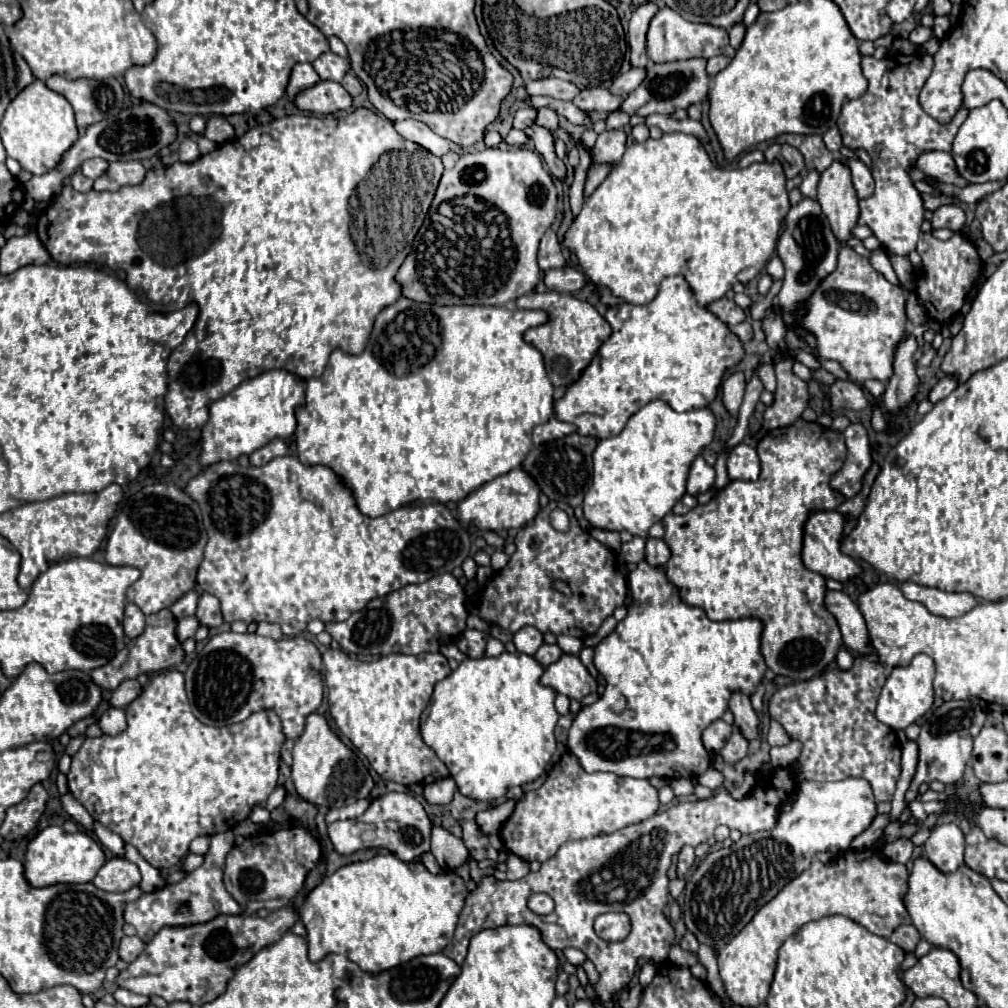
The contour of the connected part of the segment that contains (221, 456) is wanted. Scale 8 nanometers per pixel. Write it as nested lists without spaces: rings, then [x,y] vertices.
[[[274,369],[240,383],[232,393],[210,405],[210,419],[202,429],[200,465],[234,461],[264,447],[272,439],[286,439],[296,429],[296,409],[304,405],[304,385],[288,371]]]

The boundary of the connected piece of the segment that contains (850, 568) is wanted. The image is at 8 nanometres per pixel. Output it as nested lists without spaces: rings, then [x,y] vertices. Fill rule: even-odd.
[[[816,509],[808,515],[806,523],[804,523],[804,545],[802,545],[802,561],[804,565],[814,571],[820,573],[824,577],[836,579],[836,581],[848,581],[850,577],[860,573],[860,567],[856,565],[856,561],[848,555],[844,555],[840,551],[840,535],[842,535],[842,527],[844,527],[844,517],[838,511],[826,511],[826,509]]]

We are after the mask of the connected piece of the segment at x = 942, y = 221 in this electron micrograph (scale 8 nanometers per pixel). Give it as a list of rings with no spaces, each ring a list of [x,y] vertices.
[[[944,205],[934,211],[932,215],[932,229],[942,229],[948,227],[952,231],[960,231],[966,223],[964,211],[958,205]]]

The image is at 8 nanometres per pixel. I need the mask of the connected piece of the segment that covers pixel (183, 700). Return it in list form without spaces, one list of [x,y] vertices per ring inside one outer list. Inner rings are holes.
[[[168,669],[166,673],[160,673],[158,677],[154,677],[150,681],[150,685],[140,693],[140,697],[136,697],[126,707],[126,717],[128,717],[128,729],[118,733],[116,737],[102,735],[102,737],[96,737],[96,739],[90,739],[90,737],[84,739],[82,747],[72,757],[72,767],[70,767],[70,773],[68,773],[68,789],[90,811],[90,815],[94,815],[94,821],[102,823],[106,829],[118,833],[126,843],[134,845],[140,851],[140,855],[156,869],[168,869],[168,867],[174,867],[174,865],[182,863],[182,859],[188,855],[188,847],[190,847],[192,839],[196,839],[200,835],[224,833],[228,827],[234,829],[236,823],[244,821],[250,815],[254,805],[266,801],[268,795],[276,789],[280,749],[282,749],[282,743],[286,741],[286,735],[282,731],[280,717],[272,709],[264,709],[264,711],[252,713],[246,721],[240,721],[240,723],[234,723],[234,725],[226,725],[226,727],[202,725],[192,715],[192,711],[188,707],[188,697],[186,697],[186,689],[184,689],[184,675],[180,671],[176,671],[176,669]]]

